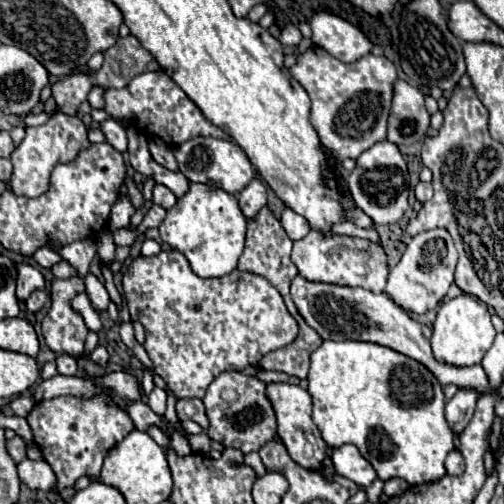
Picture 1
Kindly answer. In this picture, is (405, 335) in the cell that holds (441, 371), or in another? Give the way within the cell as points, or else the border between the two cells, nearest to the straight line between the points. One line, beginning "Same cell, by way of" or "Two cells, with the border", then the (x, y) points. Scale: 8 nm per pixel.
Same cell, by way of (412, 346)

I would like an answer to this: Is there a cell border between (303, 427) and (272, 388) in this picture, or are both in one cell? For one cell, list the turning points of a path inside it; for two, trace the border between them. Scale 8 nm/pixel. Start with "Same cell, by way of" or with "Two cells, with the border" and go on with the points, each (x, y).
Same cell, by way of (281, 388)

